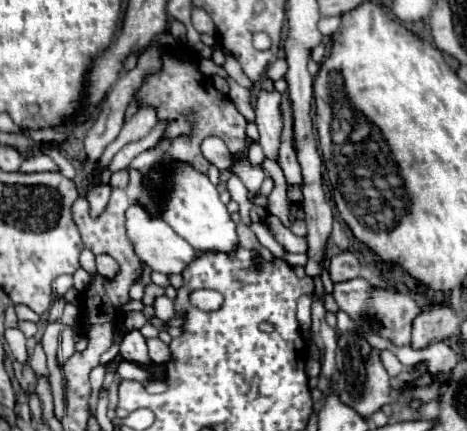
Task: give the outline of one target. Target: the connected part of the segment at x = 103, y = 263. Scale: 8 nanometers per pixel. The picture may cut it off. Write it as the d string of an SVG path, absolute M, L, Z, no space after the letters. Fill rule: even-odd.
M97 255L97 271L99 275L111 279L115 277L115 273L119 273L119 263L109 255Z

